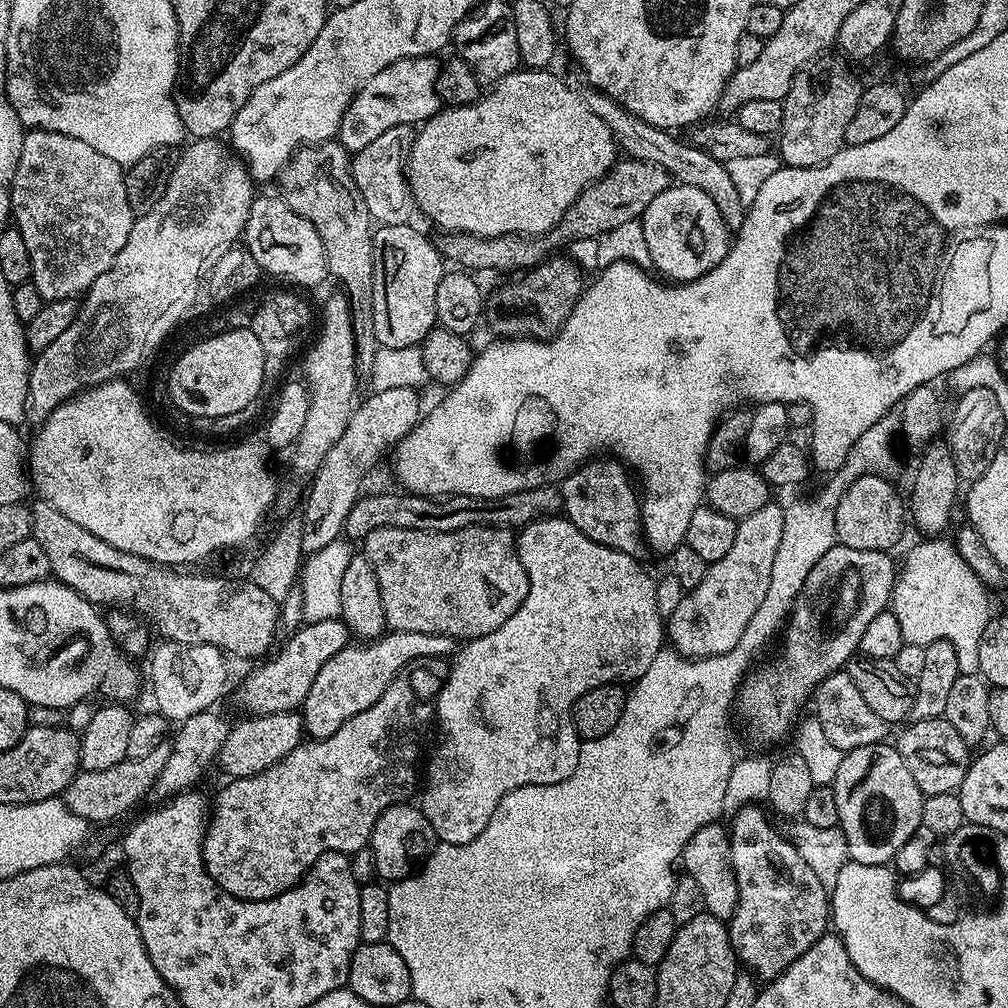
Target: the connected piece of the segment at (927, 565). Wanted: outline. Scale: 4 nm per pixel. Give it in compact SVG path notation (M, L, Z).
M924 538L904 556L904 565L898 568L896 584L892 588L890 611L898 622L911 624L932 624L937 637L946 639L958 654L958 670L961 676L975 676L979 673L978 642L982 642L982 630L990 618L988 612L989 589L966 566L962 554L958 554L955 543L945 538Z

